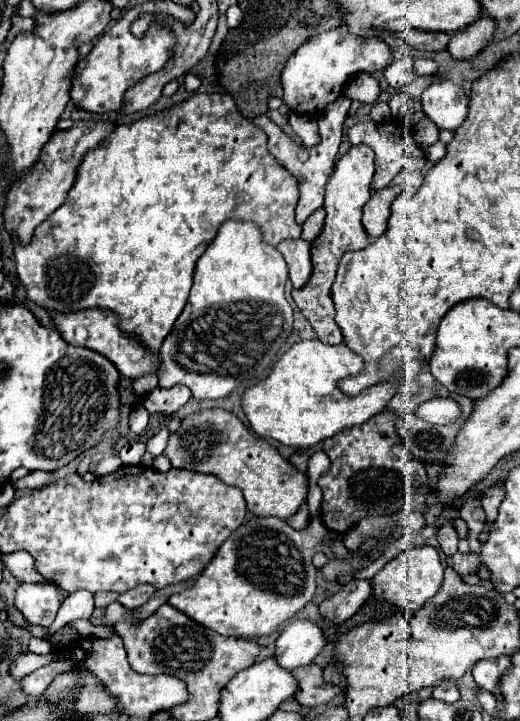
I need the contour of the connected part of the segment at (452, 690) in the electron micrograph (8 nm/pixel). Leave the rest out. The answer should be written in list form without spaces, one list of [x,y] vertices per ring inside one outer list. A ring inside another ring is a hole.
[[[443,681],[433,689],[433,697],[445,703],[455,703],[459,701],[459,689],[455,687],[453,681]]]

